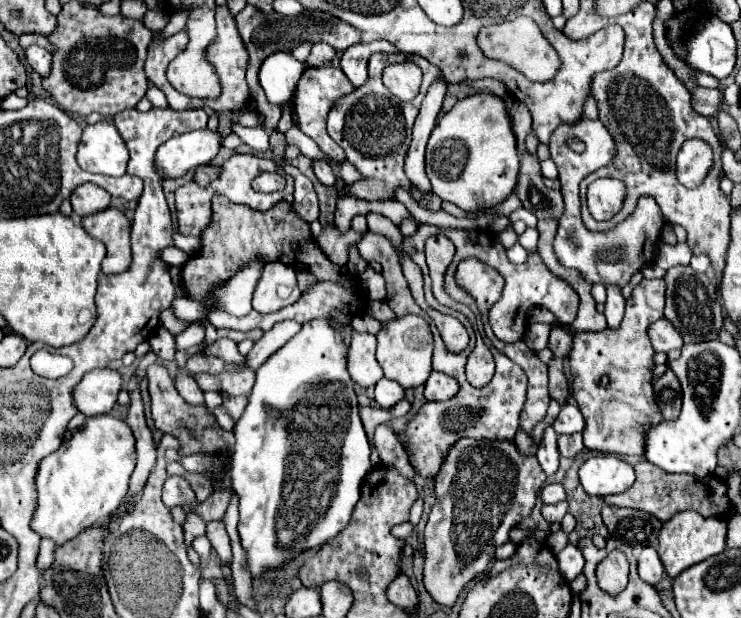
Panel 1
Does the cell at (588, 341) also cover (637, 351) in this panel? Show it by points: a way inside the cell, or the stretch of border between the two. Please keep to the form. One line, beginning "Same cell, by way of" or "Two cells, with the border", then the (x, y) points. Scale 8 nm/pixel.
Same cell, by way of (613, 352)

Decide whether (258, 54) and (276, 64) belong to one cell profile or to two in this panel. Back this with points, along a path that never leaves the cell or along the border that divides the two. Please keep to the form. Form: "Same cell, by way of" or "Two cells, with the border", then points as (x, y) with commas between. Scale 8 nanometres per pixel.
Two cells, with the border (264, 89), (259, 83), (259, 71), (264, 60), (267, 60), (268, 56), (277, 51), (292, 53)

